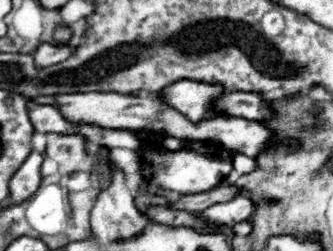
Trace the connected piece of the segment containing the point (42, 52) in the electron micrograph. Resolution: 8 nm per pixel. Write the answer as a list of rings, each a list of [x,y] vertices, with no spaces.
[[[42,43],[38,45],[38,49],[34,51],[34,65],[38,69],[46,69],[50,65],[56,65],[60,61],[64,61],[66,57],[72,55],[72,47],[66,45],[50,45],[50,43]]]

